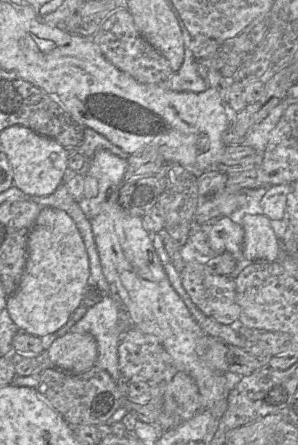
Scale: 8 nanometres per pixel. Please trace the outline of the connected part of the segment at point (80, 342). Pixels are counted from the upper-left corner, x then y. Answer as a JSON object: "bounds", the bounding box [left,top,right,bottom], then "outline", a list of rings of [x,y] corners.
{"bounds":[47,333,98,374],"outline":[[[67,333],[53,341],[47,350],[50,365],[73,374],[83,373],[96,365],[98,349],[88,333]]]}

